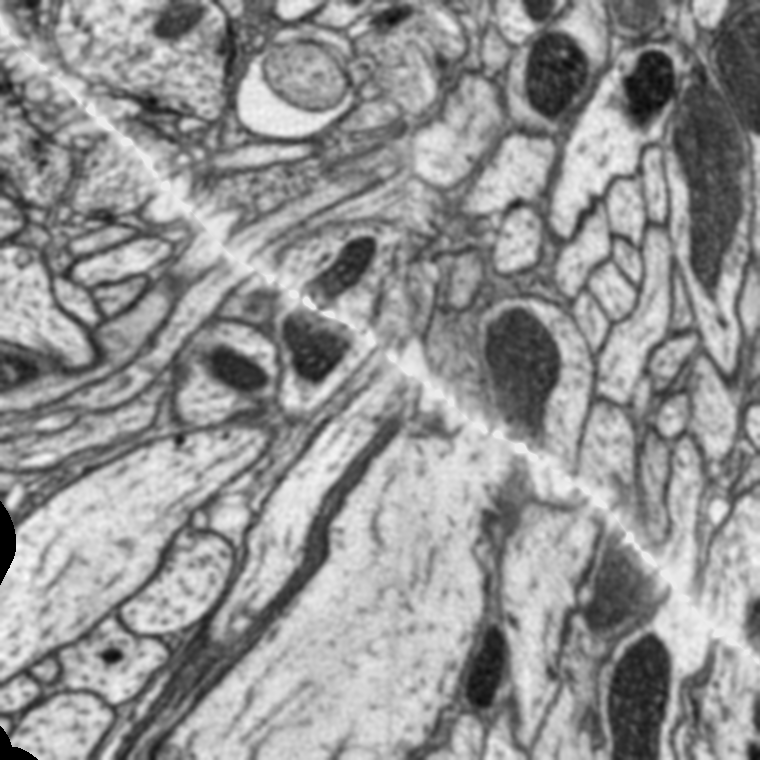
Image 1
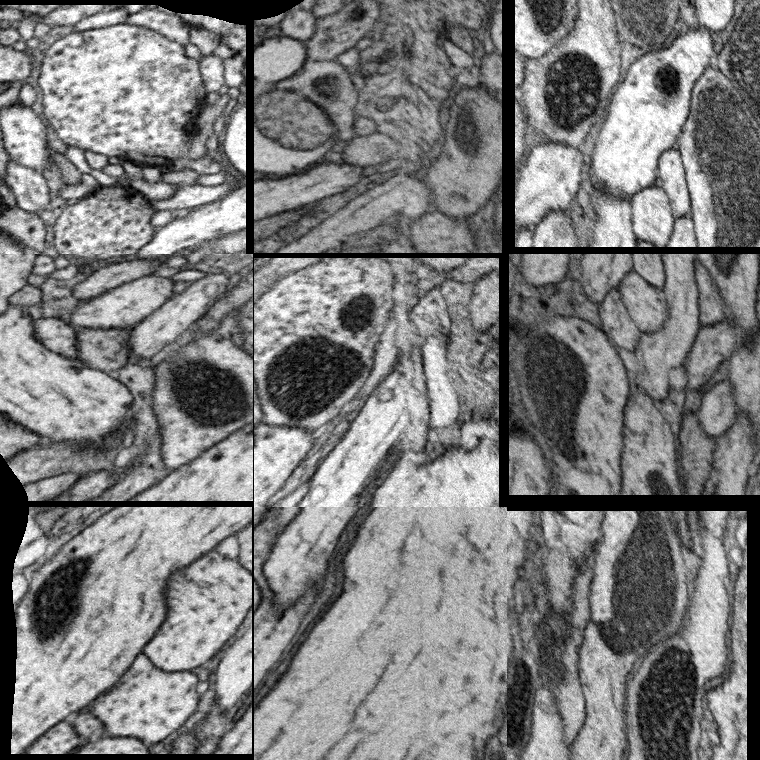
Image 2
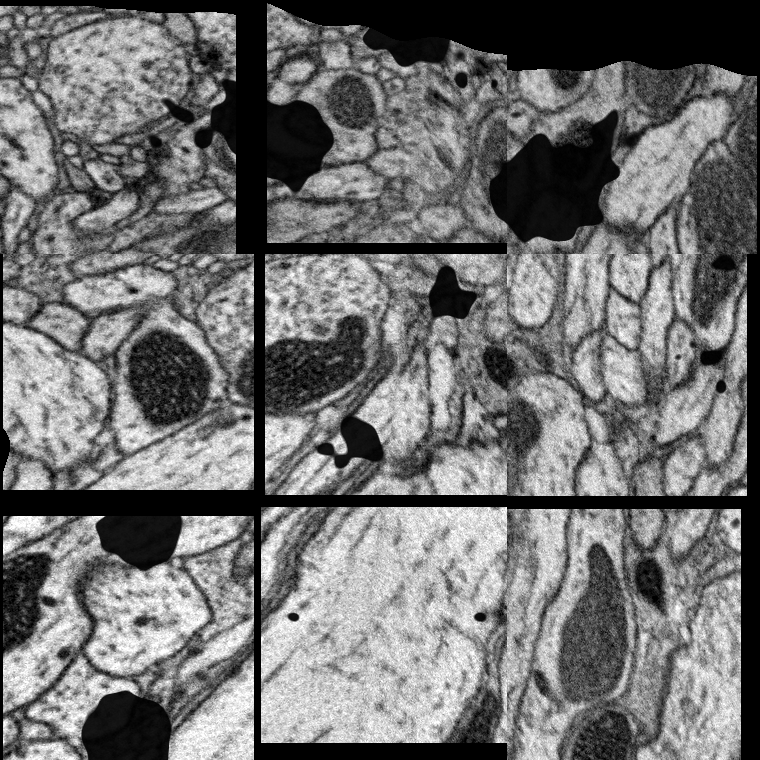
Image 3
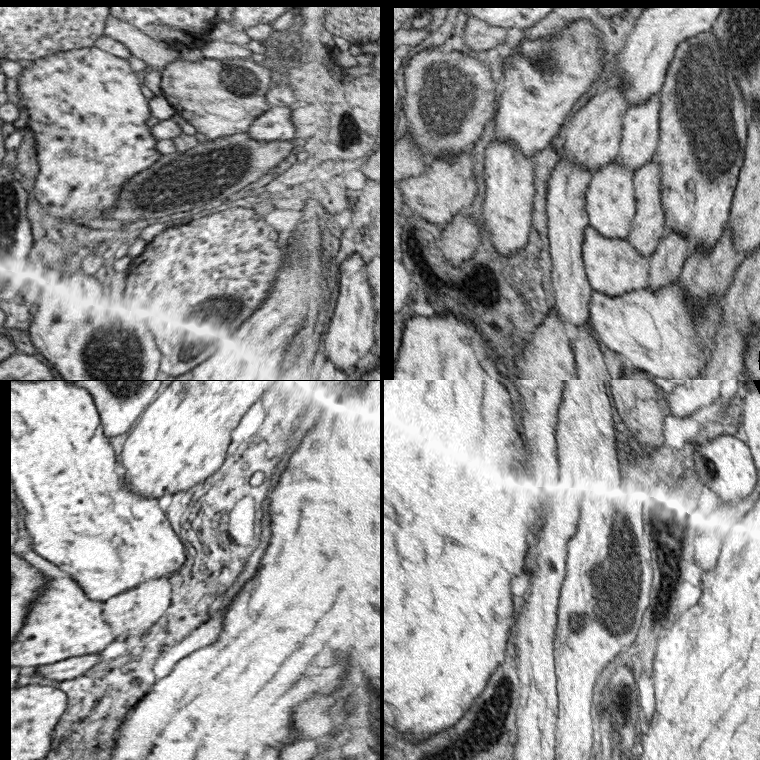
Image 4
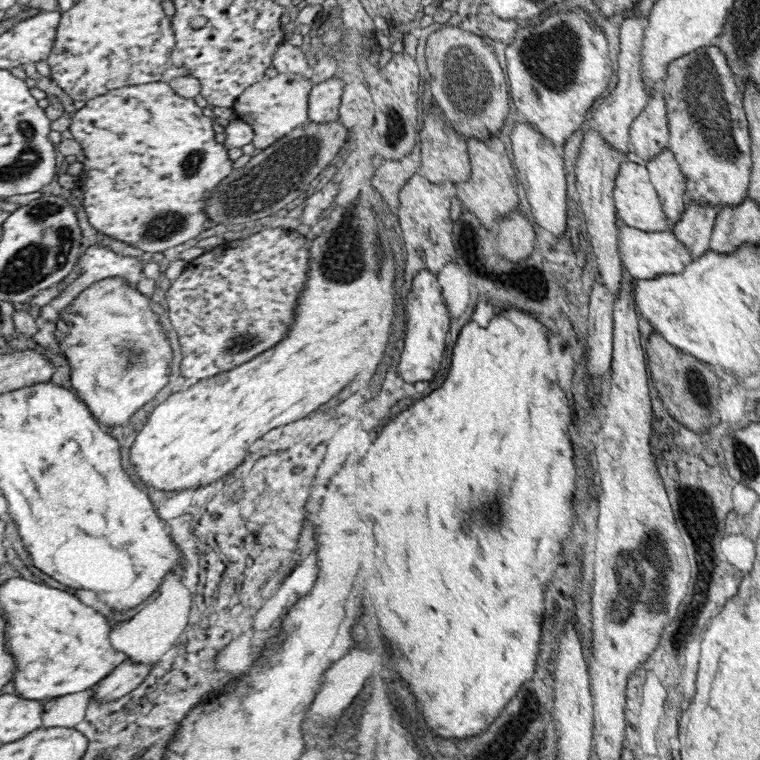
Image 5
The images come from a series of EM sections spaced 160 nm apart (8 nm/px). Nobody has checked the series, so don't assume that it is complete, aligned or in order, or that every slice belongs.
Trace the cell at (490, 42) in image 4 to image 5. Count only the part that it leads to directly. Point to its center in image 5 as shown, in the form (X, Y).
(496, 29)

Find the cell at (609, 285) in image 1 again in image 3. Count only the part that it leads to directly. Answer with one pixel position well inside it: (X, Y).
(625, 374)

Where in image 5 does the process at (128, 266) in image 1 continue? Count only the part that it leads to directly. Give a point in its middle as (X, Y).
(117, 361)

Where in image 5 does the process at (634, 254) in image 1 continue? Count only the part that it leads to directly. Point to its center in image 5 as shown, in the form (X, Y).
(646, 254)

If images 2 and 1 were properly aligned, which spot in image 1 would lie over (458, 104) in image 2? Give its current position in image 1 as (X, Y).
(470, 75)

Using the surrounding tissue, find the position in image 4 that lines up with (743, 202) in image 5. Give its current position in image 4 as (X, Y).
(739, 216)

